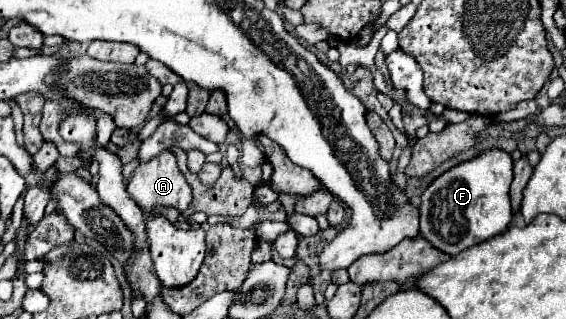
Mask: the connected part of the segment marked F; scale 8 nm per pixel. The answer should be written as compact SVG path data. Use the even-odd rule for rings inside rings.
M492 149L482 153L480 157L466 161L462 165L452 167L444 175L440 175L424 193L422 193L422 205L420 205L420 235L430 241L436 249L458 255L460 251L482 243L490 237L496 237L504 233L512 221L512 205L510 205L510 183L512 183L512 159L508 153L500 149Z

